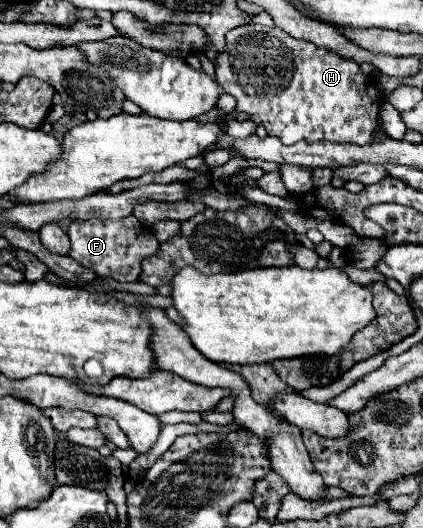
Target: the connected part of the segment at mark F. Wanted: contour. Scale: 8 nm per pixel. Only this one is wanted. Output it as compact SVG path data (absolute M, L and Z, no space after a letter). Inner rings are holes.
M126 216L120 220L94 218L84 222L72 222L68 228L68 238L72 242L70 258L78 260L86 268L92 268L100 278L112 278L116 282L136 282L142 272L142 260L156 254L160 248L154 232L142 226L134 216Z

